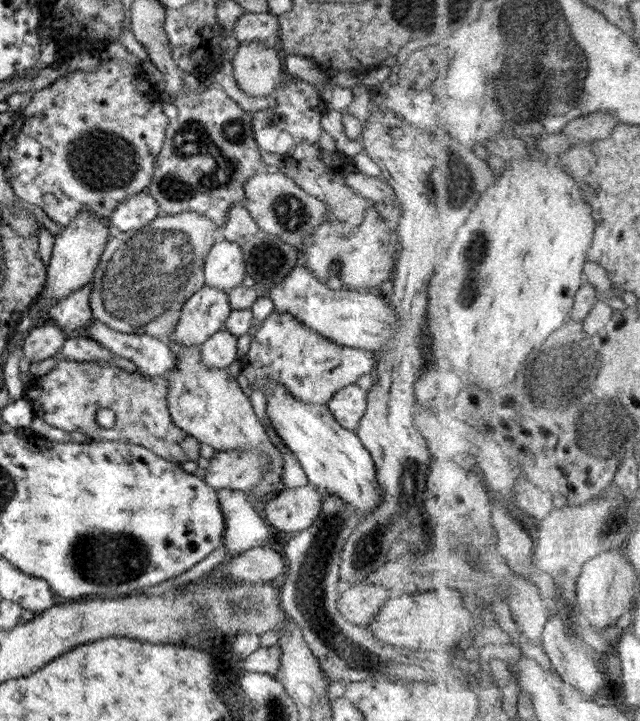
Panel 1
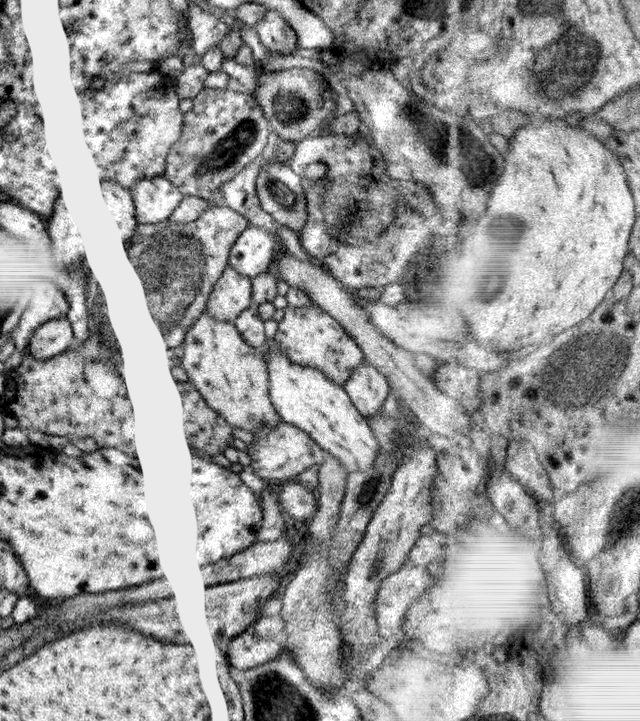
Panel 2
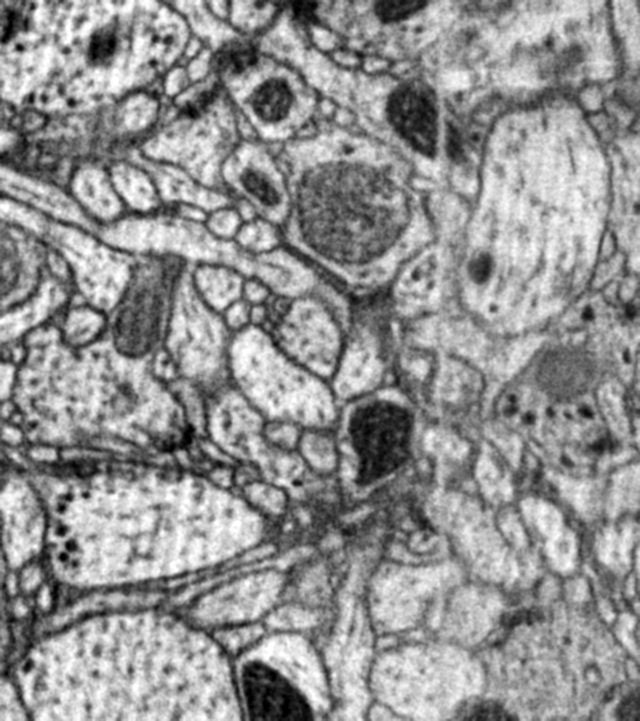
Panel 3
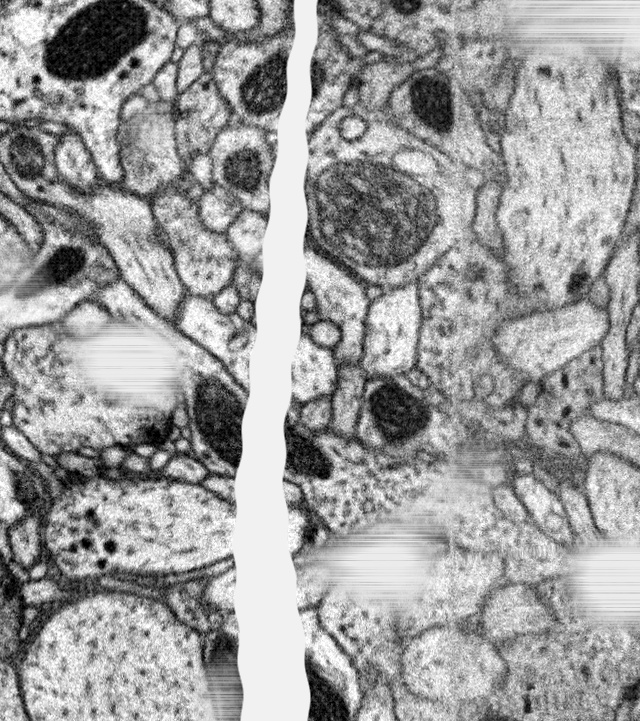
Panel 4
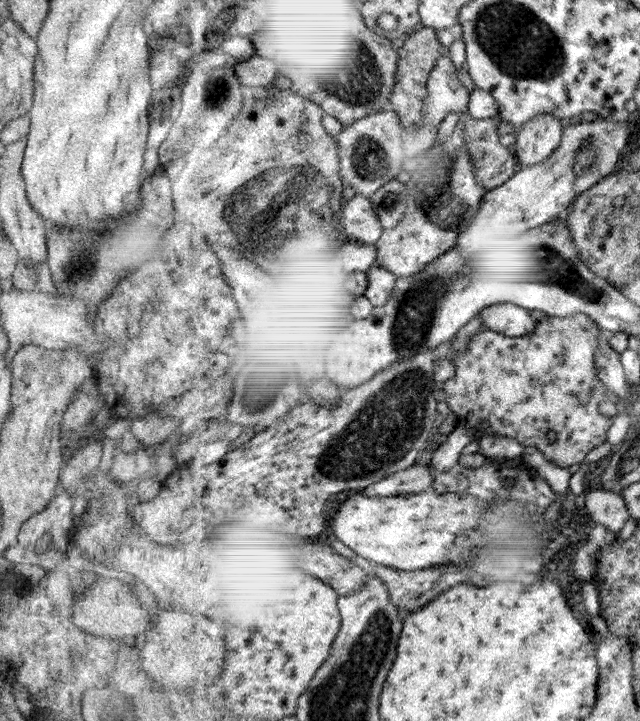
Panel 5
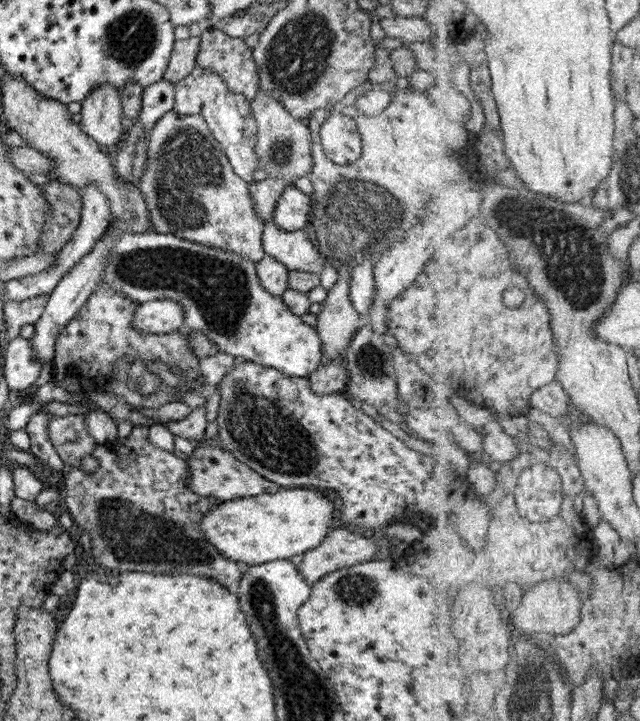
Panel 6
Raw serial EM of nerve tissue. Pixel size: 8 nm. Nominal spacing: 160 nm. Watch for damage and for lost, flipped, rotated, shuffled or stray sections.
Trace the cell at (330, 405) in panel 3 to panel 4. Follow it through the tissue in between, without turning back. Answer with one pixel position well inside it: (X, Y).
(305, 372)

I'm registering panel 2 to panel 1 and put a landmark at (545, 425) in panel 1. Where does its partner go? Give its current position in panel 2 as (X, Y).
(556, 422)

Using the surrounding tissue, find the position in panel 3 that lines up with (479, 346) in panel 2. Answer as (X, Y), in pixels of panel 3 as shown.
(465, 349)

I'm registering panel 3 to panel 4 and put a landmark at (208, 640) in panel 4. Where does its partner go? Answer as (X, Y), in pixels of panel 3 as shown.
(240, 641)

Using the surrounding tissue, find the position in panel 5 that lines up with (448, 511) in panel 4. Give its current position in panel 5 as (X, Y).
(201, 511)

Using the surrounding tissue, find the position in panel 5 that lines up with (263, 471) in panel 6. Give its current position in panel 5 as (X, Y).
(376, 471)

